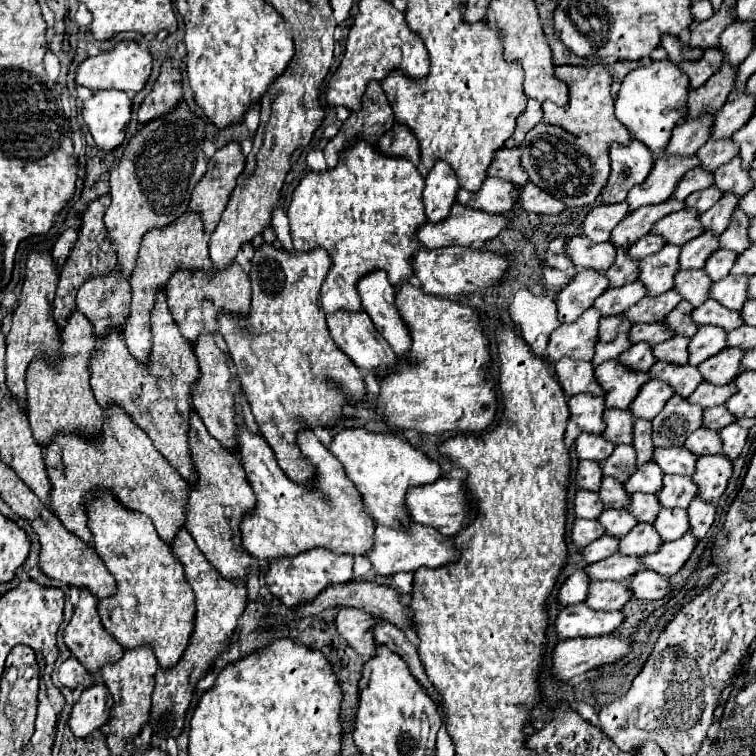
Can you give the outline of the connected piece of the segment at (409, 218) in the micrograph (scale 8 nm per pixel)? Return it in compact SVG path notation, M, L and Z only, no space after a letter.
M359 140L353 146L349 146L345 152L341 152L339 164L333 170L319 172L319 174L311 172L301 180L301 184L293 194L287 216L291 222L293 244L299 252L323 248L331 256L333 266L321 288L321 304L325 314L335 314L337 310L361 312L363 306L357 294L359 278L363 278L371 270L385 270L389 274L389 282L393 286L399 286L401 282L413 276L411 260L421 248L417 240L417 228L427 222L425 208L423 208L423 176L405 158L383 156L375 146L371 146L365 140Z

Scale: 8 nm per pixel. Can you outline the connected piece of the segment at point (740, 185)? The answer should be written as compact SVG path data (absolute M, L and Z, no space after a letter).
M735 156L731 162L723 164L723 168L715 170L715 186L737 196L745 196L745 192L751 190L749 168L743 168L739 156Z

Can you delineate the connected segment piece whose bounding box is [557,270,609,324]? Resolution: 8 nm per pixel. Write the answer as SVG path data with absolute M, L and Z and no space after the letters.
M581 270L569 286L557 294L561 322L575 322L609 288L609 280L595 270Z

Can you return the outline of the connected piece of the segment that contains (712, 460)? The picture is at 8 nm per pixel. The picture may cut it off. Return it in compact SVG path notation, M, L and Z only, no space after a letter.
M723 454L713 456L701 456L697 460L697 472L693 476L693 482L699 486L699 496L707 502L717 502L729 480L733 476L733 462L727 460Z

